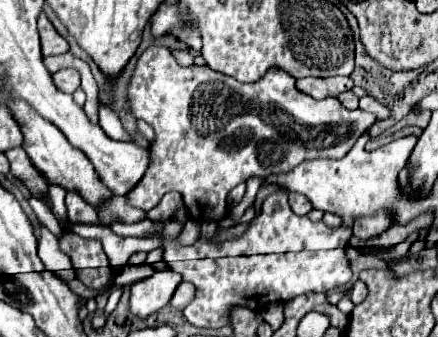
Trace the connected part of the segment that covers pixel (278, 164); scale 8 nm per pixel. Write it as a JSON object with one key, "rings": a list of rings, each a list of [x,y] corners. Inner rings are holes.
{"rings":[[[148,47],[138,57],[128,83],[128,107],[134,117],[144,119],[154,129],[154,141],[148,147],[150,165],[136,187],[126,193],[128,205],[150,211],[160,203],[164,193],[178,191],[190,219],[198,225],[222,221],[228,215],[228,193],[248,177],[288,173],[312,159],[340,159],[352,149],[362,131],[370,129],[376,121],[372,113],[360,109],[348,111],[336,97],[314,99],[306,95],[296,87],[296,77],[280,67],[270,67],[254,83],[240,83],[206,65],[182,67],[166,47]]]}

